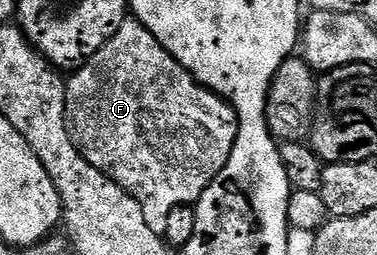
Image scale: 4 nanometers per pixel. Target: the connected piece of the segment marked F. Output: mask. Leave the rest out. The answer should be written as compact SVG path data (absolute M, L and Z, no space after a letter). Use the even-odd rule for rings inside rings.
M126 18L122 22L122 26L118 26L118 34L114 34L114 38L110 38L110 42L106 42L106 46L102 46L102 50L94 53L82 67L75 69L67 77L64 117L68 123L70 138L74 142L74 146L84 155L86 162L90 162L90 166L102 170L102 174L106 174L115 184L122 186L122 190L129 192L138 202L138 206L142 206L146 226L150 226L150 230L158 233L163 233L166 218L170 218L170 210L174 210L183 204L195 205L196 201L210 186L210 182L214 182L214 178L218 178L218 174L222 174L222 170L234 150L234 142L236 141L236 112L228 105L228 101L223 100L220 96L215 96L211 90L201 86L160 45L158 38L154 38L154 34L150 34L150 30L146 30L146 26L142 26L142 22L135 18Z

